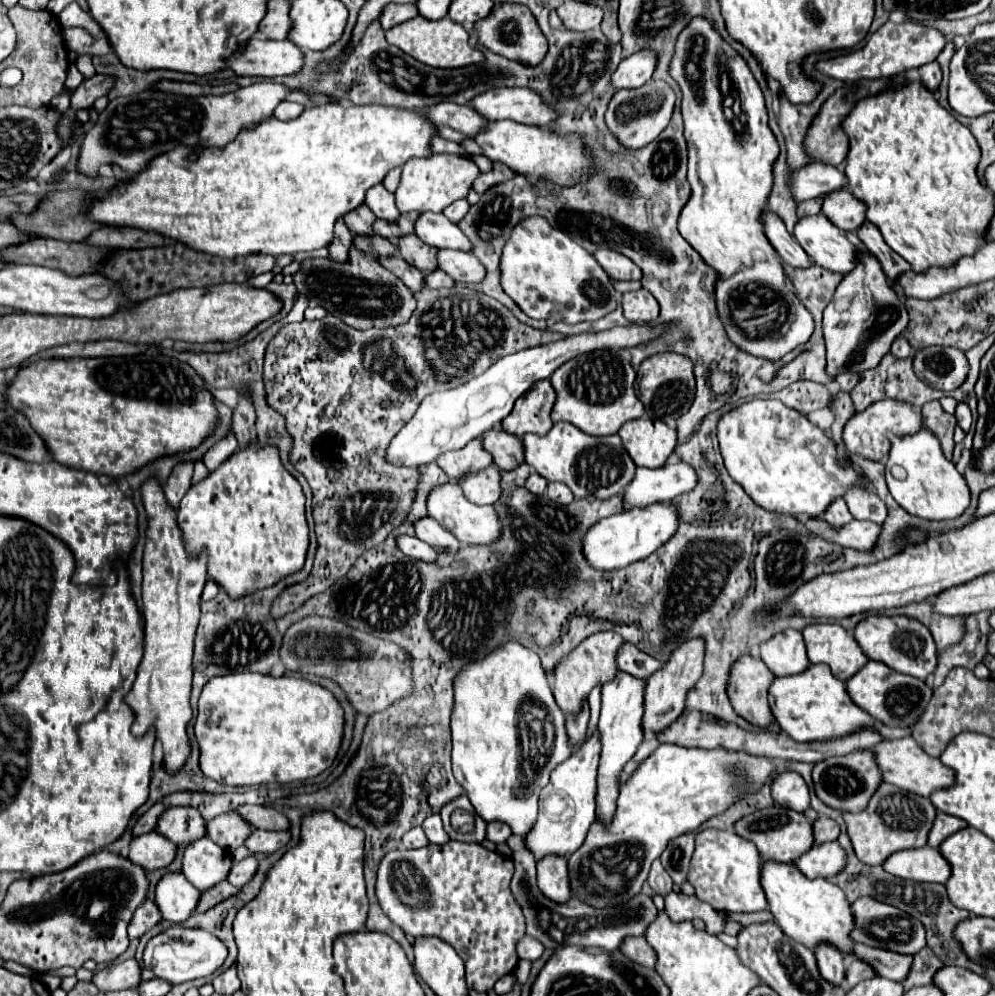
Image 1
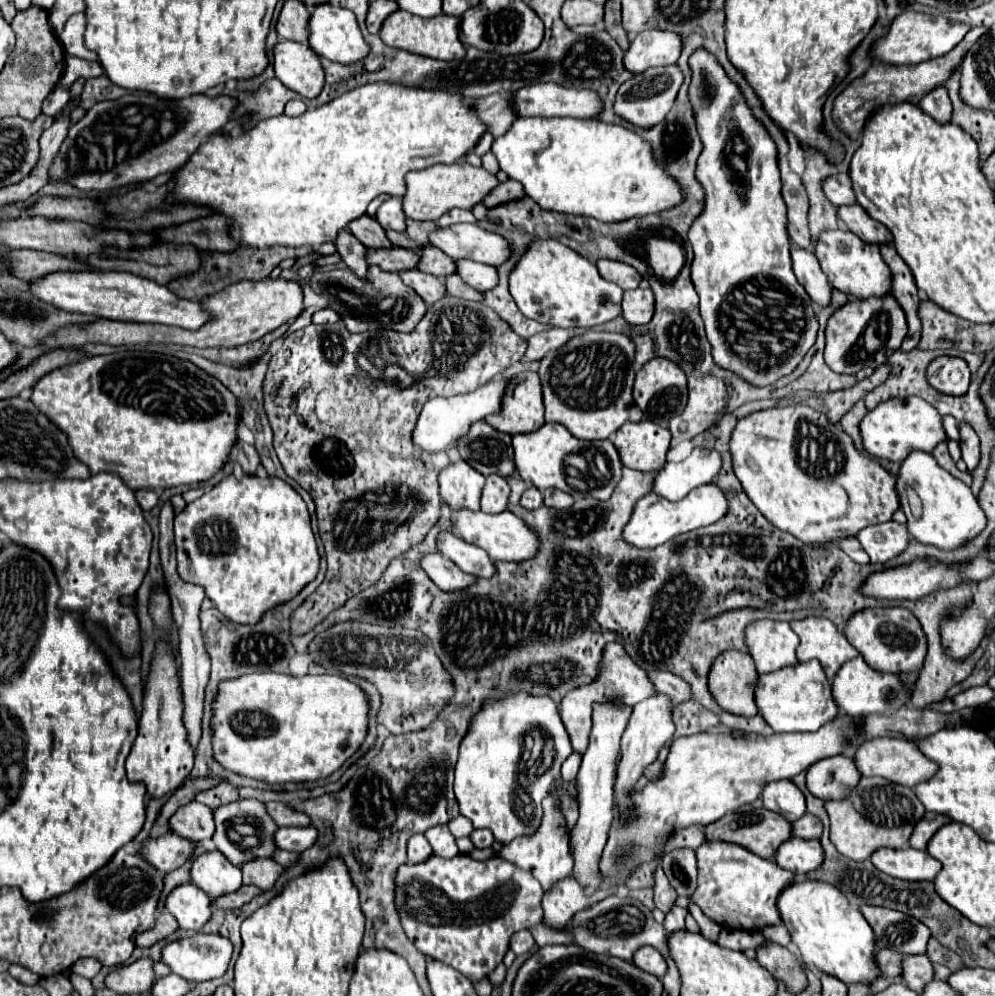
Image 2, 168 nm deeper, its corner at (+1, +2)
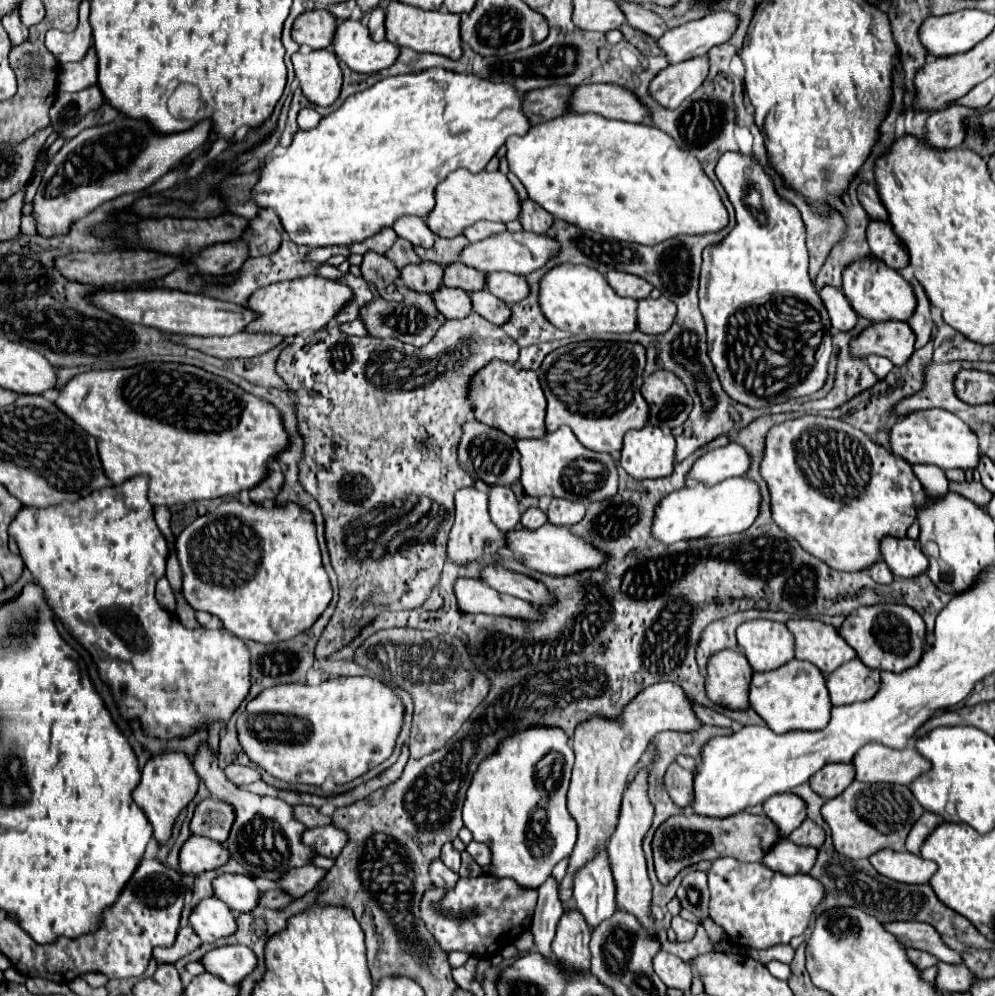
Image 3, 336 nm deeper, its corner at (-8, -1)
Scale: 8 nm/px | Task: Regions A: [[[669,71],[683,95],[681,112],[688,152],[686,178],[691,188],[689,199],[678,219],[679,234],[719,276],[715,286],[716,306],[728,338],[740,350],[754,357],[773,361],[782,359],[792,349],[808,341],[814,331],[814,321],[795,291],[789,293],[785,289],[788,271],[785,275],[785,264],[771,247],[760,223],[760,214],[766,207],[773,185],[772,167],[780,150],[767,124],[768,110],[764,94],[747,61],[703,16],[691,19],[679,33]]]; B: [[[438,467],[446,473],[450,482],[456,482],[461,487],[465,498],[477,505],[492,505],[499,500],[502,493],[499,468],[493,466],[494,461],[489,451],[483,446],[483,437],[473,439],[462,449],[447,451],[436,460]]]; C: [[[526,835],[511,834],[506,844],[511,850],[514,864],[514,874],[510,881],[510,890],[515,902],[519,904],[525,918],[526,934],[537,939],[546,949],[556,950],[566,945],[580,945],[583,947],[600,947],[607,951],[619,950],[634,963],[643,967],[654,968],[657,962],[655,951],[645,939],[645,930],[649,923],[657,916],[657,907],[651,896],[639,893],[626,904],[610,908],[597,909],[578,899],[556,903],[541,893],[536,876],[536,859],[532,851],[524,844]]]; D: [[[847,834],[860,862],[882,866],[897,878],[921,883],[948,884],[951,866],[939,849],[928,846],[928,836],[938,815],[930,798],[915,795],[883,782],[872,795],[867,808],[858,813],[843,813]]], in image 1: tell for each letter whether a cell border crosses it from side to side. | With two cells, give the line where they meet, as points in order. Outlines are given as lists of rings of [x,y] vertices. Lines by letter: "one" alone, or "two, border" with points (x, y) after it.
A: one
B: two, border (492, 466), (489, 465), (485, 468), (464, 473), (456, 482)
C: two, border (643, 936), (629, 934), (620, 943), (619, 949)
D: two, border (927, 846), (897, 850), (882, 866)

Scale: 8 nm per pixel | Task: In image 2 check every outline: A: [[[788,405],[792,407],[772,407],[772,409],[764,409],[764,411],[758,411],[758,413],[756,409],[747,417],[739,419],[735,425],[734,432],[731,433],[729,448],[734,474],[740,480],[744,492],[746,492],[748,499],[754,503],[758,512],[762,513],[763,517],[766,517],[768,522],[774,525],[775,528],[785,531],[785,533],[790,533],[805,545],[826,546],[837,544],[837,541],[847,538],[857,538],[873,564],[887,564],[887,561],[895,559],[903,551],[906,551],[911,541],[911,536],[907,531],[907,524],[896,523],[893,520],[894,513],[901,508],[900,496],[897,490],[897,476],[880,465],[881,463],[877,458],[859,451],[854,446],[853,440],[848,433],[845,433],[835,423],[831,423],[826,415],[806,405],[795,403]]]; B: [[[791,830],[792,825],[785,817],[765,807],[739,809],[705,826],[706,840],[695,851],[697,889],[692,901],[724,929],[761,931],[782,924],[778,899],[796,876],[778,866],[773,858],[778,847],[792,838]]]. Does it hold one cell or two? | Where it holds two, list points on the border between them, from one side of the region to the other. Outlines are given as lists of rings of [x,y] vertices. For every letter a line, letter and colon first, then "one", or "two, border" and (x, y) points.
A: two, border (892, 520), (870, 524), (864, 527), (856, 535), (857, 537)
B: two, border (706, 840), (734, 842), (748, 848), (758, 856), (772, 860)

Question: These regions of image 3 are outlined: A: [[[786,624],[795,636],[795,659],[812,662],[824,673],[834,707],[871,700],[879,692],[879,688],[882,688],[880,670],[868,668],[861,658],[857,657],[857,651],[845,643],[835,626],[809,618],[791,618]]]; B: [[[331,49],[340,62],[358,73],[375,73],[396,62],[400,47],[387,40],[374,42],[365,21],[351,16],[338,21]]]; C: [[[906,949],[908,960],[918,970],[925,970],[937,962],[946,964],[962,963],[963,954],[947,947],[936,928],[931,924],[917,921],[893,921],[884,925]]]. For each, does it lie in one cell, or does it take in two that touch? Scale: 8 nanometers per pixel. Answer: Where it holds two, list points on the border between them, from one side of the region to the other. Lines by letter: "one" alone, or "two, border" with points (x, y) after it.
A: two, border (856, 657), (843, 663), (826, 677)
B: one
C: two, border (906, 949), (919, 949), (935, 955), (940, 960)

